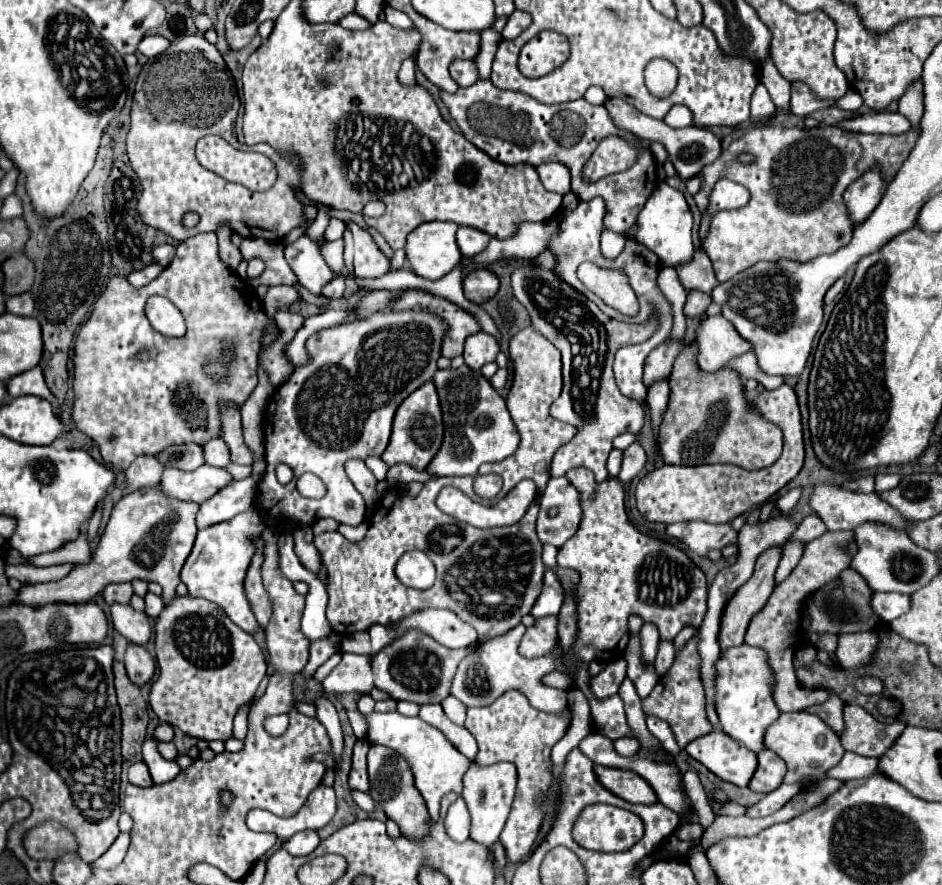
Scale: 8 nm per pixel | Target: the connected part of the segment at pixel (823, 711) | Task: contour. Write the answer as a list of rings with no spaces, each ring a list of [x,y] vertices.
[[[829,690],[829,700],[827,702],[809,708],[809,712],[811,714],[817,714],[821,720],[825,720],[829,724],[829,728],[833,732],[837,732],[837,736],[841,736],[843,730],[845,730],[841,710],[843,710],[843,700],[833,690]]]

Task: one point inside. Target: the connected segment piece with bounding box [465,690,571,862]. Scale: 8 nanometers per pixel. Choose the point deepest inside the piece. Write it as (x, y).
(511, 730)

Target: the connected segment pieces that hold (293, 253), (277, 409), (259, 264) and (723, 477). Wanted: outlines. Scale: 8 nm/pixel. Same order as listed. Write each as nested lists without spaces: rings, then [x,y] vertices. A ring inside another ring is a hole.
[[[303,234],[299,240],[285,246],[285,260],[289,262],[291,270],[297,274],[301,286],[315,294],[319,294],[323,284],[327,284],[327,280],[335,276],[333,270],[327,266],[325,258],[321,256],[321,248],[325,244],[325,236],[313,240],[307,234]]]
[[[425,308],[375,312],[369,318],[353,320],[333,328],[323,328],[307,338],[309,360],[295,368],[291,380],[277,388],[263,416],[265,434],[265,460],[267,470],[259,482],[257,510],[269,526],[275,526],[281,516],[291,516],[295,524],[313,524],[317,518],[335,518],[339,524],[357,526],[365,518],[363,496],[355,490],[353,482],[345,474],[345,462],[351,458],[381,456],[389,444],[391,424],[395,410],[411,392],[433,378],[437,372],[437,360],[441,358],[441,344],[447,336],[447,322]],[[287,464],[293,470],[293,480],[289,484],[279,484],[275,478],[275,468]],[[313,472],[319,476],[327,488],[327,494],[319,500],[303,498],[295,482],[301,474]]]
[[[251,258],[249,260],[249,268],[247,268],[247,278],[259,278],[265,270],[265,262],[261,258]]]
[[[783,384],[777,390],[765,390],[753,400],[757,412],[761,412],[769,422],[777,424],[785,436],[783,456],[765,470],[743,470],[731,464],[709,464],[709,466],[661,466],[649,472],[637,490],[639,510],[647,520],[711,520],[711,522],[731,522],[735,516],[749,512],[751,508],[767,502],[777,494],[787,482],[791,482],[805,460],[803,426],[797,394],[791,386]]]

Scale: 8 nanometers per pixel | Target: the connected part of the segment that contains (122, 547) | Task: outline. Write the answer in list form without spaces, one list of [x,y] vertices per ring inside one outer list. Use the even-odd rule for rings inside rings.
[[[159,484],[153,488],[143,488],[123,496],[113,508],[111,520],[89,564],[75,566],[75,570],[59,582],[23,586],[17,592],[15,602],[31,608],[39,608],[53,602],[87,604],[87,602],[93,602],[95,596],[99,596],[107,584],[131,582],[139,578],[139,580],[161,584],[164,604],[171,604],[175,598],[175,588],[181,582],[179,572],[195,542],[197,510],[199,510],[199,504],[175,500],[167,496]]]

